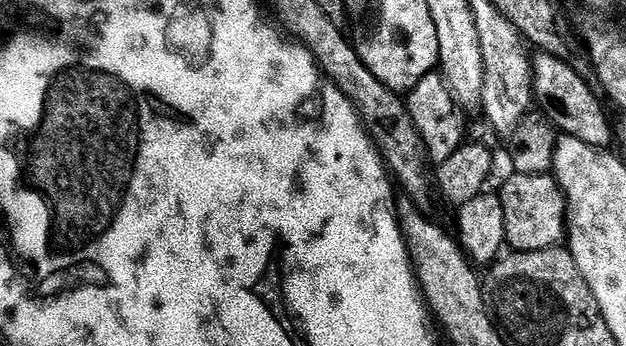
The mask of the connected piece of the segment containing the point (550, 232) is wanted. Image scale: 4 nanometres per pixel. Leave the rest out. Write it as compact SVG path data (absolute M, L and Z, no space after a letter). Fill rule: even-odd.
M513 172L511 176L498 189L502 211L505 212L504 240L507 248L518 253L529 253L559 246L566 237L568 203L555 176L518 172Z

